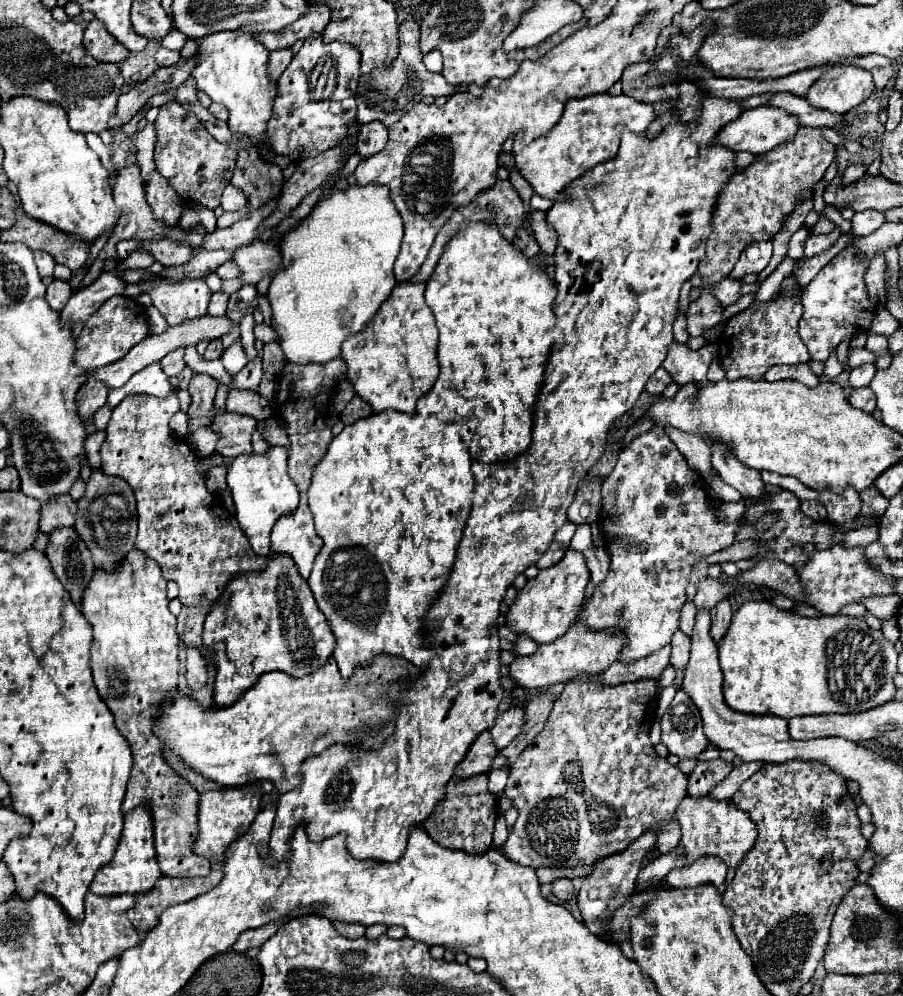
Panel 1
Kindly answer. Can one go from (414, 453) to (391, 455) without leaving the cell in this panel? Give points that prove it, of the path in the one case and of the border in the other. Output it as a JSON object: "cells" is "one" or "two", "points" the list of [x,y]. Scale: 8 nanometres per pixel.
{"cells":"one","points":[[402,454]]}

